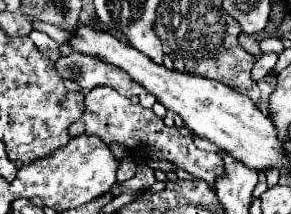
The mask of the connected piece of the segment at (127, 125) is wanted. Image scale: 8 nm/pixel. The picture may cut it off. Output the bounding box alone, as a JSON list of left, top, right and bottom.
[83,87,225,189]

